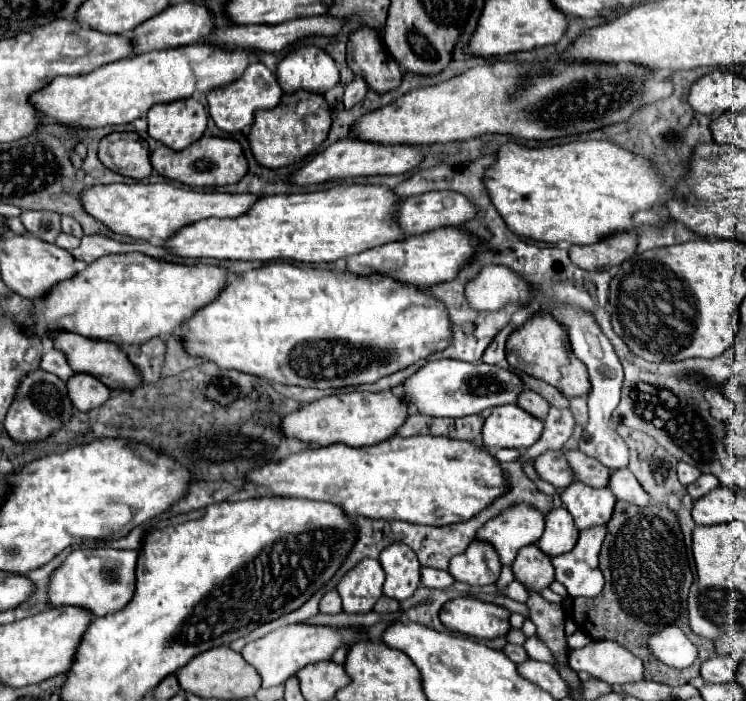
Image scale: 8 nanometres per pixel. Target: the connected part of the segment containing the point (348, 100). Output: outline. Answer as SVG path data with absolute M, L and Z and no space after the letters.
M356 76L356 78L354 78L350 84L346 84L346 88L344 88L344 98L342 98L344 106L346 106L346 108L352 108L354 104L358 104L358 102L366 96L366 92L368 92L368 84L364 82L362 76Z

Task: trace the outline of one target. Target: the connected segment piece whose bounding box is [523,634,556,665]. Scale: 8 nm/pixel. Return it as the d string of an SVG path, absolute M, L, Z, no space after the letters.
M536 634L527 638L523 647L530 658L555 665L556 658Z

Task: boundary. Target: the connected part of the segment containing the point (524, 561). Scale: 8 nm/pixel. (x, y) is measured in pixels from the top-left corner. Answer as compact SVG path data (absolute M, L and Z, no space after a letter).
M536 544L522 548L512 564L514 576L530 590L542 590L554 580L554 566Z

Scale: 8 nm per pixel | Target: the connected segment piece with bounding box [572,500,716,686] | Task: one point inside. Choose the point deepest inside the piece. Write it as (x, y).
(643, 558)

